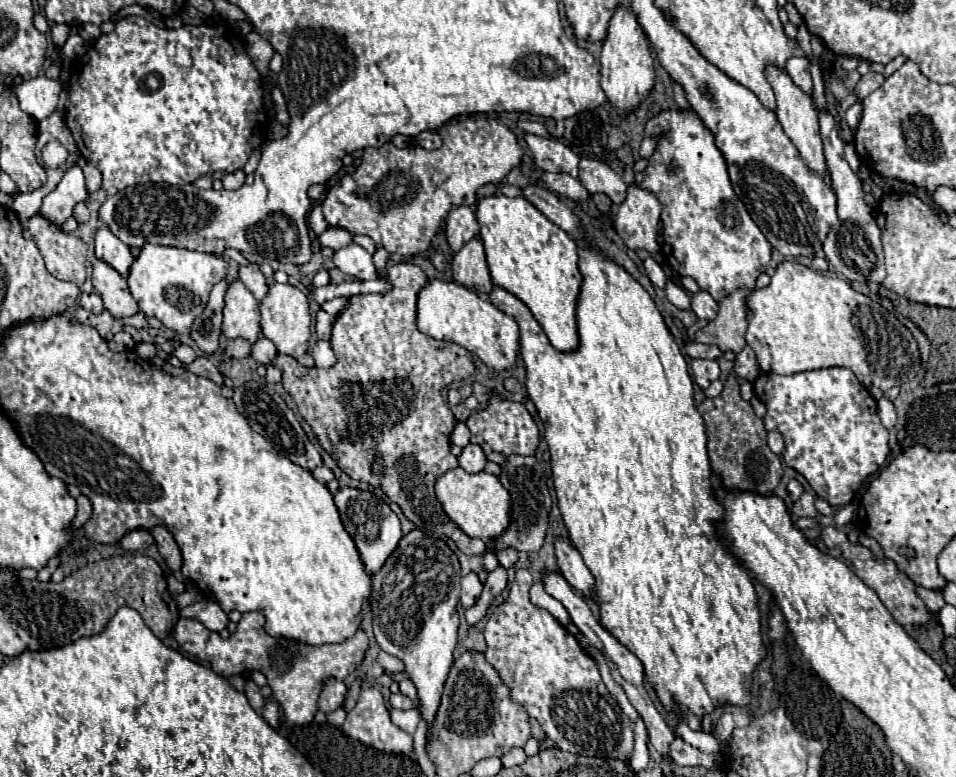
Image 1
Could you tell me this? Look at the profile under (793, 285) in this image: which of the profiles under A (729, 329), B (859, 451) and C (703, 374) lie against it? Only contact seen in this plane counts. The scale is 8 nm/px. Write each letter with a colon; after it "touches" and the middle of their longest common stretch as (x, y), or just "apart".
A: touches (747, 318)
B: touches (820, 368)
C: apart

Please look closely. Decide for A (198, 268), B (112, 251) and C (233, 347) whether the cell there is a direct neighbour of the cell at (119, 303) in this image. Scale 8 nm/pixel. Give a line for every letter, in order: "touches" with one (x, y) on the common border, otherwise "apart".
A: touches (132, 295)
B: touches (112, 268)
C: apart

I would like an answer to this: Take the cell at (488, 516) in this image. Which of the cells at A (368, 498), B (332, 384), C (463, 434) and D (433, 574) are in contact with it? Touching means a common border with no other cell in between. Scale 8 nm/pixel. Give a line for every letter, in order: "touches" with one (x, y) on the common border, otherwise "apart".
A: apart
B: touches (448, 515)
C: apart
D: apart

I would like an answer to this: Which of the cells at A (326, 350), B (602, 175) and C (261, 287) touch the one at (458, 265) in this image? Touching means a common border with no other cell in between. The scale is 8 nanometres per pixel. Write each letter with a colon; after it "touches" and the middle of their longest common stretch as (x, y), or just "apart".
A: apart
B: apart
C: apart

